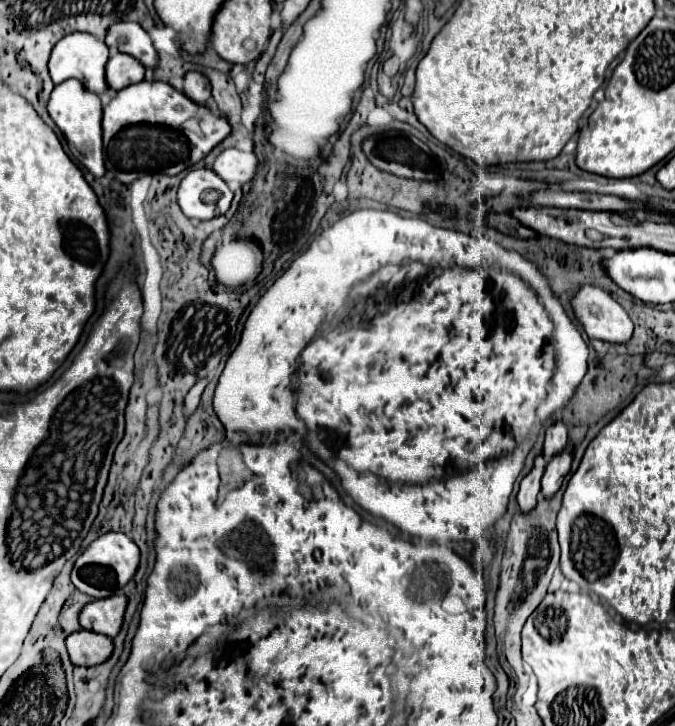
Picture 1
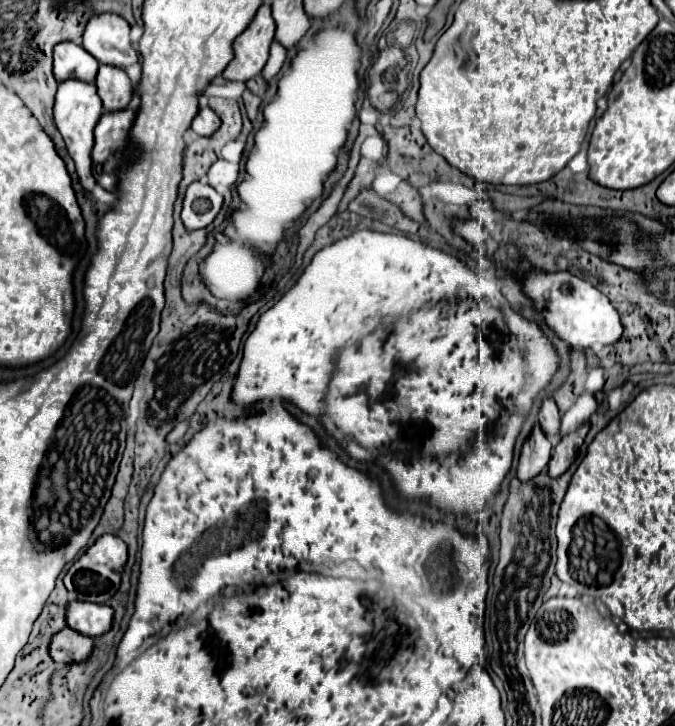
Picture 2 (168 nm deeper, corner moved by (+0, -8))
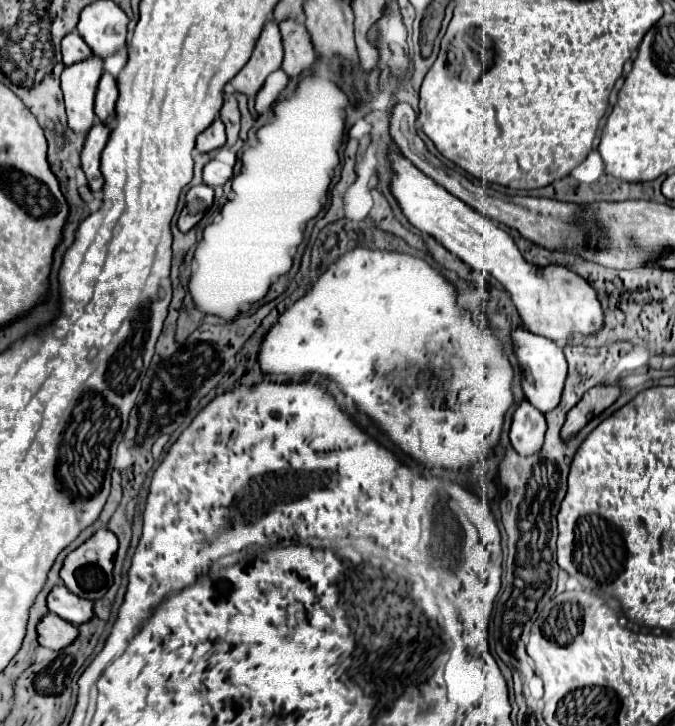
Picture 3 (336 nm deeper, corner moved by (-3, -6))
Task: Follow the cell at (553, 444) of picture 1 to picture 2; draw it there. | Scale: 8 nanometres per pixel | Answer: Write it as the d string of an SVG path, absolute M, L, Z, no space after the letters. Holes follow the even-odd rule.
M546 398L540 406L540 412L538 412L538 422L542 426L542 430L546 434L554 434L558 432L560 428L560 414L558 414L558 406L552 398Z

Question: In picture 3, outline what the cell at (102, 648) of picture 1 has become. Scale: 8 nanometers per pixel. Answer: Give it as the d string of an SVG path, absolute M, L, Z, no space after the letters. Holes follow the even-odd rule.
M47 614L37 626L37 634L39 634L41 646L51 650L63 650L67 648L67 644L75 642L75 636L79 636L79 630L77 626L65 622L63 618L55 614Z

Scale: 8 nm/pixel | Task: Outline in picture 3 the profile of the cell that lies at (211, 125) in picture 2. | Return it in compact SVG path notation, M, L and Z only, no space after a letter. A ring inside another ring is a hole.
M215 118L213 124L197 136L197 150L199 152L211 152L223 144L225 144L225 128L223 128L221 120Z

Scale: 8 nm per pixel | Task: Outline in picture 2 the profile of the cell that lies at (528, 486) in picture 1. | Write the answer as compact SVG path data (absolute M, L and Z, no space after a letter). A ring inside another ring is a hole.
M536 424L532 434L528 436L528 440L522 444L520 462L516 468L518 478L528 480L528 478L534 478L536 474L540 474L540 470L544 470L550 462L550 450L552 450L552 446L550 446L546 434Z

